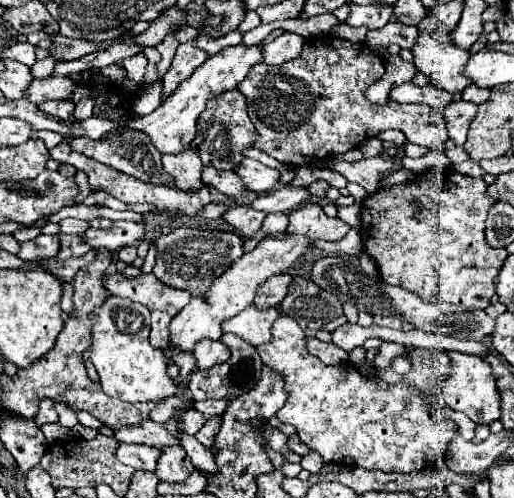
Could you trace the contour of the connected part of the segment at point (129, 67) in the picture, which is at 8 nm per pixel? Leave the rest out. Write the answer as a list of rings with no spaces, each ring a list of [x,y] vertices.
[[[144,53],[129,57],[122,61],[122,65],[127,71],[128,78],[134,82],[138,87],[141,87],[143,83],[143,75],[145,73],[148,60]]]

